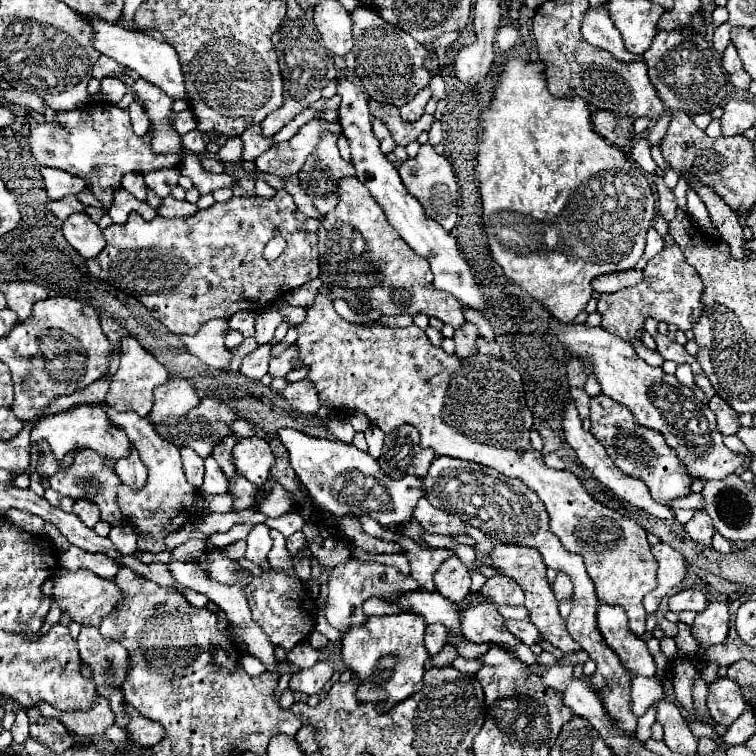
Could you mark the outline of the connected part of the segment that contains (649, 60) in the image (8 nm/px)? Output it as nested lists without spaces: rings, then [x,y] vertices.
[[[660,31],[644,53],[644,61],[648,65],[648,77],[668,111],[684,111],[688,115],[710,113],[728,97],[728,73],[716,61],[710,43],[696,31]]]

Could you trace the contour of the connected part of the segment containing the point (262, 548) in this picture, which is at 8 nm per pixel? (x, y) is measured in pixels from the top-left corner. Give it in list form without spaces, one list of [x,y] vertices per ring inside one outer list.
[[[264,523],[254,525],[254,529],[246,537],[246,559],[254,565],[262,565],[268,561],[268,553],[272,549],[272,539],[268,535],[268,527]]]

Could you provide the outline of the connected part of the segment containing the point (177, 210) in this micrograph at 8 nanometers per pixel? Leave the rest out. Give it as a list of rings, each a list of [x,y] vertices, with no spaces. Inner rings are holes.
[[[168,195],[166,199],[162,199],[158,215],[162,215],[162,217],[190,217],[196,211],[198,211],[198,207],[194,203],[188,203],[186,199],[178,201],[178,199]]]

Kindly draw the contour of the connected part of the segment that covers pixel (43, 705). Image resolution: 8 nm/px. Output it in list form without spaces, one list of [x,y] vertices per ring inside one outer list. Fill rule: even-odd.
[[[104,697],[96,699],[96,707],[90,711],[72,711],[72,713],[60,713],[52,709],[48,703],[41,701],[37,707],[44,717],[56,717],[60,719],[66,729],[76,737],[102,737],[104,731],[114,725],[114,713]]]

